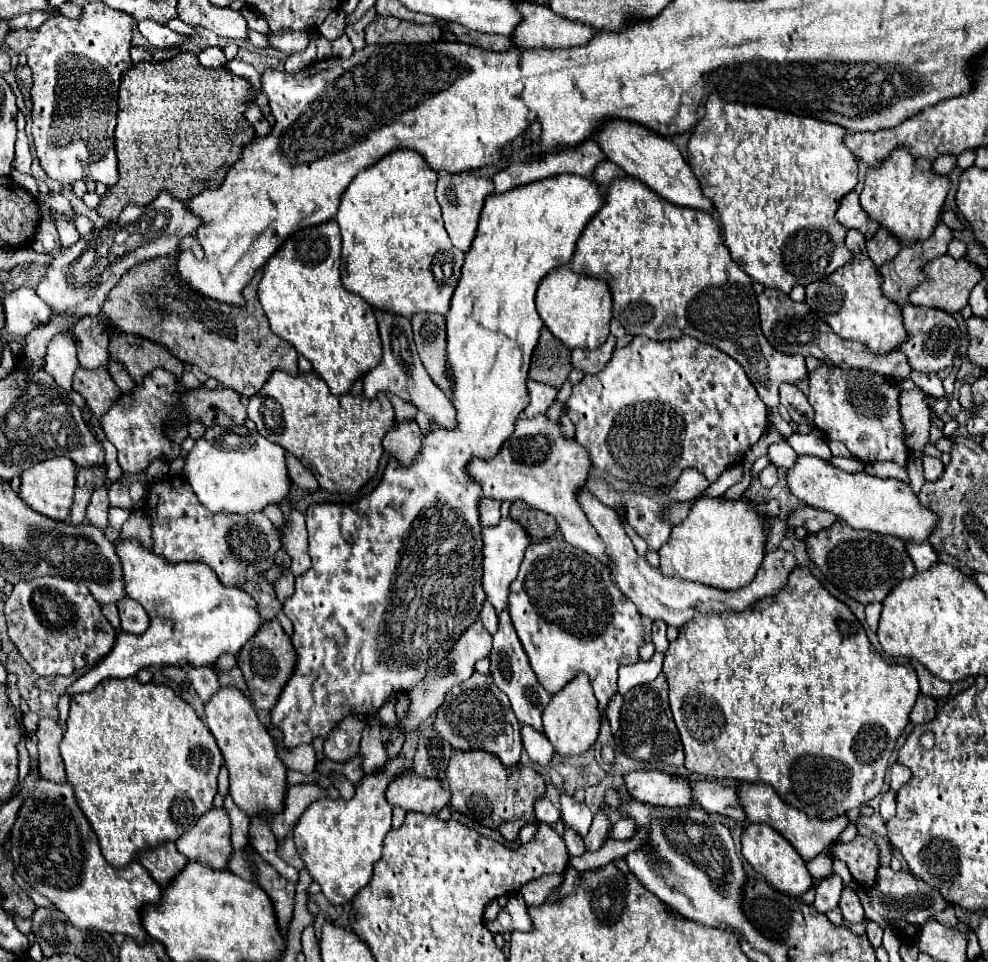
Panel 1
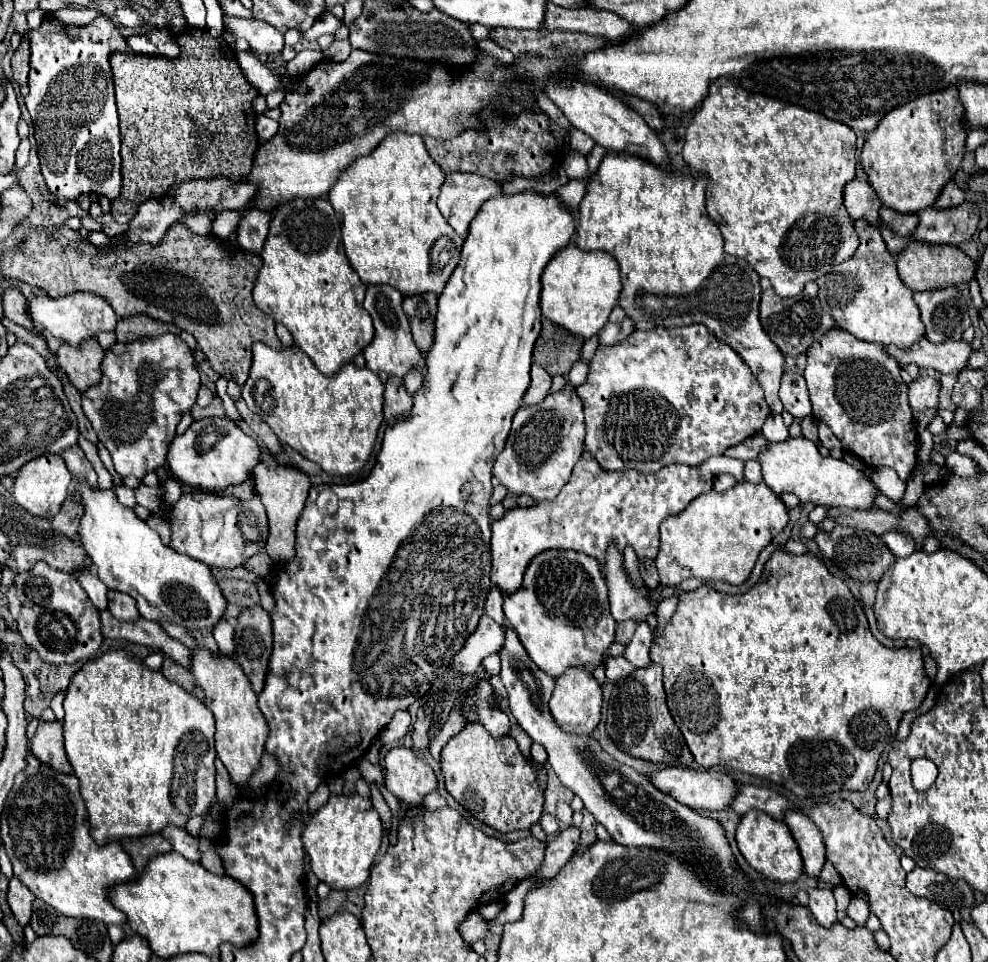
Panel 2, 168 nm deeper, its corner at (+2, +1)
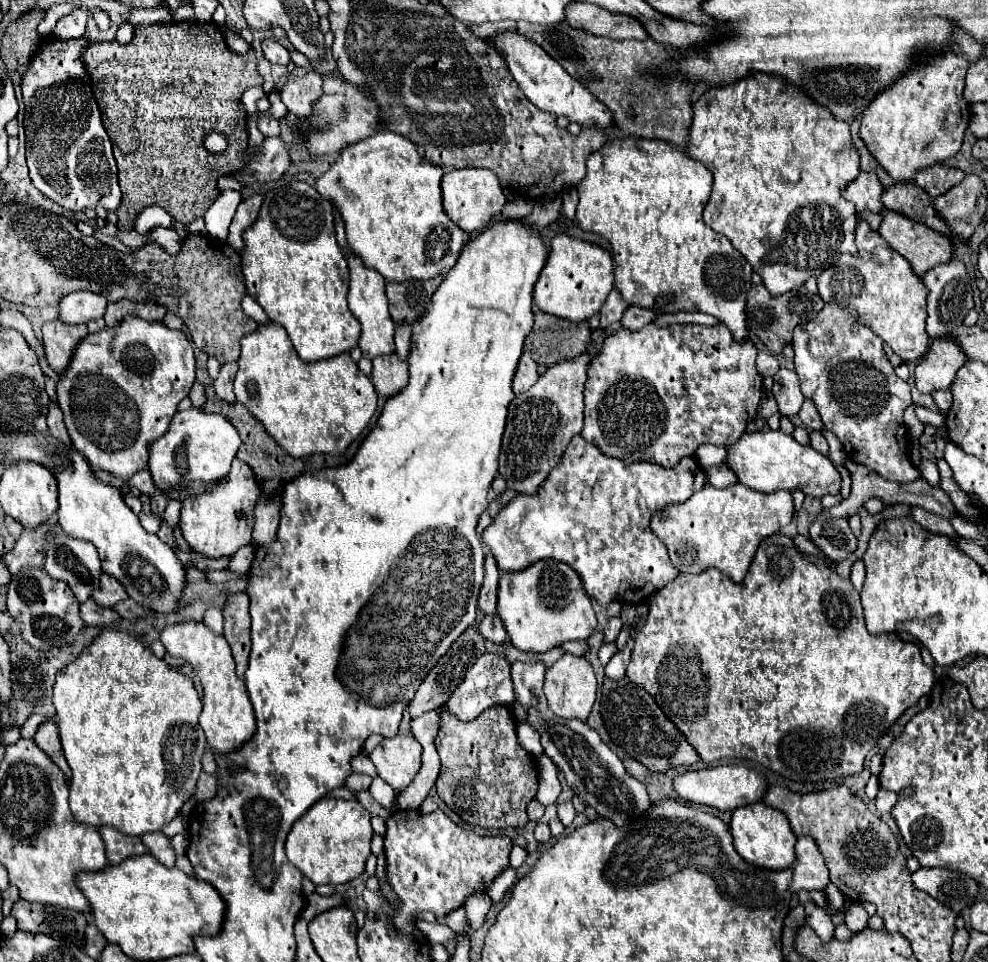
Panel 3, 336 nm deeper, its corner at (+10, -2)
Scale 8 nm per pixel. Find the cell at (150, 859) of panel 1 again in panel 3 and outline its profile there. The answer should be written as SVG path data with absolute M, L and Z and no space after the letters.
M101 826L99 834L105 842L107 860L109 860L111 866L117 866L131 856L141 856L141 854L147 852L147 846L143 844L141 836L123 834L123 832L119 832L117 828L111 828L111 826Z

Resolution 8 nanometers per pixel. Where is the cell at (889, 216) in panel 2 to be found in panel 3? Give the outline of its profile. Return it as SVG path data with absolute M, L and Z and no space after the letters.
M915 182L895 184L895 186L885 188L881 202L883 202L885 210L899 212L913 222L925 224L925 226L949 236L949 230L945 228L941 218L933 212L933 200L921 188L917 188Z

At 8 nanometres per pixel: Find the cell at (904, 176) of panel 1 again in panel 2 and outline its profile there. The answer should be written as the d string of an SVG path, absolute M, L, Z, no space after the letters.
M953 85L953 89L917 97L909 105L899 105L889 111L881 119L881 125L867 133L861 151L863 169L883 205L899 213L919 213L935 203L943 185L959 169L965 155L965 139L963 105Z

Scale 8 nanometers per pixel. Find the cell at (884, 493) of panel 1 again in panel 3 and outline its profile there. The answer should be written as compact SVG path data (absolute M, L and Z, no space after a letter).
M779 430L741 436L737 444L727 446L727 464L737 472L741 484L765 494L775 490L801 490L805 496L821 498L827 494L839 494L841 488L841 474L827 456L813 450L811 446L799 444L793 436L787 436Z

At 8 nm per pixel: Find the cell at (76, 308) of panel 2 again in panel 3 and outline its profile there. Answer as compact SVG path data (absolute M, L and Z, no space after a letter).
M71 292L59 304L59 320L63 324L87 324L105 316L107 300L93 292Z

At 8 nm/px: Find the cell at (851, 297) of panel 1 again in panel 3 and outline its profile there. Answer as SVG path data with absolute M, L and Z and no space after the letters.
M865 220L857 224L857 254L841 256L831 270L823 270L817 278L819 296L825 304L837 304L857 312L857 324L867 326L885 344L893 348L905 362L917 360L927 352L925 332L925 286L921 278L911 272L909 262L891 250L881 236L869 228Z

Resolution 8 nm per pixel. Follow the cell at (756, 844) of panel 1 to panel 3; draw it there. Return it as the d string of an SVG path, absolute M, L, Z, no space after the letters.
M755 802L749 806L737 808L733 812L729 828L733 836L733 846L745 862L755 864L759 868L767 868L767 870L783 870L795 862L795 840L797 838L791 832L787 818L781 812L769 808L767 804Z

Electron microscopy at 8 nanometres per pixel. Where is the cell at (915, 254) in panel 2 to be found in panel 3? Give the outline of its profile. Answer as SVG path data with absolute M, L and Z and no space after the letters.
M897 212L885 214L885 218L879 226L879 234L895 252L899 252L911 264L915 276L923 276L931 268L935 268L939 264L947 264L953 258L953 244L947 236L943 236L931 228L925 228L923 224L913 224L911 220L905 220L905 216L897 216Z

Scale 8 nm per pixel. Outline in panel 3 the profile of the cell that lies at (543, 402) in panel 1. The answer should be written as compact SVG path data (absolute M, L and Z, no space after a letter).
M525 350L521 360L519 360L519 366L517 366L517 372L515 372L515 380L513 380L513 392L515 394L521 394L521 392L527 392L535 382L537 382L539 374L537 374L537 364L535 360L529 356L529 352Z

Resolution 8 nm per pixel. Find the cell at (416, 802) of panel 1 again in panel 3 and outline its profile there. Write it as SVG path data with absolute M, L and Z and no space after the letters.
M413 736L385 738L371 754L371 762L397 794L401 794L421 770L421 744Z

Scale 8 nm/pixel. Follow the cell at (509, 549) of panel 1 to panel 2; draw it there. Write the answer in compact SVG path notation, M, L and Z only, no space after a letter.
M585 449L573 469L571 479L565 483L561 493L553 501L541 501L533 507L515 507L511 511L505 511L505 515L499 521L491 523L491 555L493 555L493 569L491 569L491 583L497 585L503 593L513 593L519 589L523 581L523 573L529 565L529 561L547 551L547 549L573 549L581 551L589 557L595 557L605 567L605 555L611 543L617 545L617 549L623 553L625 547L633 547L637 557L657 557L659 549L659 525L665 517L673 513L681 513L695 497L709 493L713 489L713 481L719 473L731 473L737 477L737 481L743 481L743 461L735 461L729 457L709 457L709 461L703 461L701 465L667 465L665 469L657 473L637 473L635 469L627 471L605 471L597 463L597 459Z

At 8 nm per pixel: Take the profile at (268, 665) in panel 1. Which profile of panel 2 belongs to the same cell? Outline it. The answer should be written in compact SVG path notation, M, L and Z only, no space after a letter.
M261 605L247 607L239 613L235 627L235 645L237 661L249 677L253 691L261 693L269 655L273 649L271 617Z

